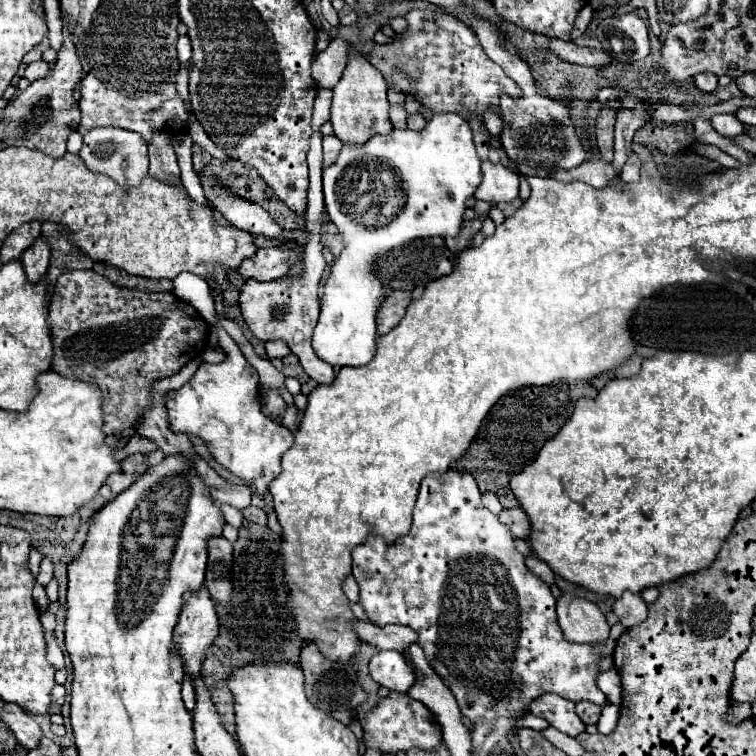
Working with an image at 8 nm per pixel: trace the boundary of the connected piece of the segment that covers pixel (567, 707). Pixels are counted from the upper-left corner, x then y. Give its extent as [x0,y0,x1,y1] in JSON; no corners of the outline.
[527,693,585,737]

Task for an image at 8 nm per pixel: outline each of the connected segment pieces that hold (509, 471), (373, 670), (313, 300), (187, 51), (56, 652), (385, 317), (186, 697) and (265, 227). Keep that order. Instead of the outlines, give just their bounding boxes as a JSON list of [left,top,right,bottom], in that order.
[[463,381,597,507],[369,651,415,693],[239,257,335,385],[177,35,191,63],[47,637,65,669],[377,291,411,335],[183,681,197,713],[203,177,283,237]]

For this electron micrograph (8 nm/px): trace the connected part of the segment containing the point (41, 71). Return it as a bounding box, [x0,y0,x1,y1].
[25,61,49,81]

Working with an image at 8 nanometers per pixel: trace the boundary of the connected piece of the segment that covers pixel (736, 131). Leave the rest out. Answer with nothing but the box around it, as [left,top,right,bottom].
[711,115,743,139]

